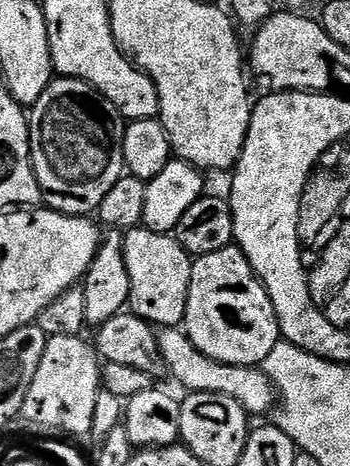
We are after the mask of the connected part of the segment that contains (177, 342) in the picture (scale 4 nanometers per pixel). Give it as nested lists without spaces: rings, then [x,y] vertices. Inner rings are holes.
[[[165,327],[156,331],[161,364],[185,387],[185,392],[218,393],[238,401],[249,417],[267,416],[274,407],[274,388],[260,367],[226,365],[206,357],[188,340],[187,331],[180,327]]]

